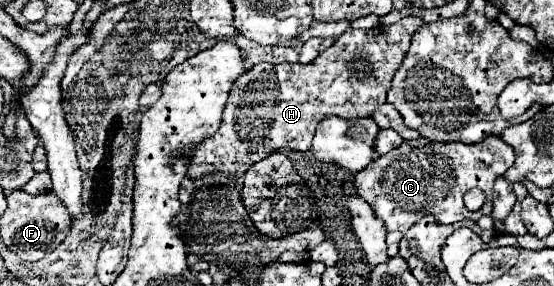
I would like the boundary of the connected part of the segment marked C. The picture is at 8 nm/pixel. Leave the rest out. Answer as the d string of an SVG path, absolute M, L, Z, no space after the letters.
M491 135L472 145L434 143L420 137L416 141L404 141L400 147L358 171L354 185L356 193L376 209L376 217L382 217L388 231L406 233L424 215L434 215L440 223L456 223L462 219L478 221L482 215L492 213L492 203L484 203L476 213L466 211L462 203L464 193L478 187L490 195L496 177L512 167L514 157L514 149L499 136Z

